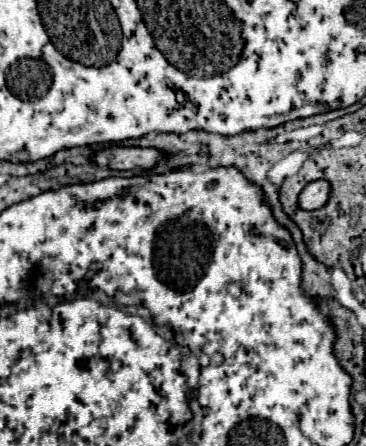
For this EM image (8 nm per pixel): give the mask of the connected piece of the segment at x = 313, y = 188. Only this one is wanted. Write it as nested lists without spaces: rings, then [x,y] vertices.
[[[316,180],[306,184],[306,188],[298,196],[298,206],[302,210],[318,210],[328,202],[330,184],[326,180]]]

